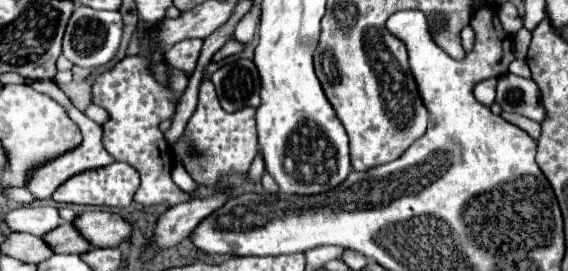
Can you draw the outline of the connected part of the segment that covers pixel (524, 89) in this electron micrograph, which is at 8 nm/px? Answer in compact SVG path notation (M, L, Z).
M505 73L499 77L497 83L497 99L495 99L503 111L517 113L523 117L529 117L537 123L545 119L543 105L539 101L539 89L533 79L523 79L511 73Z

